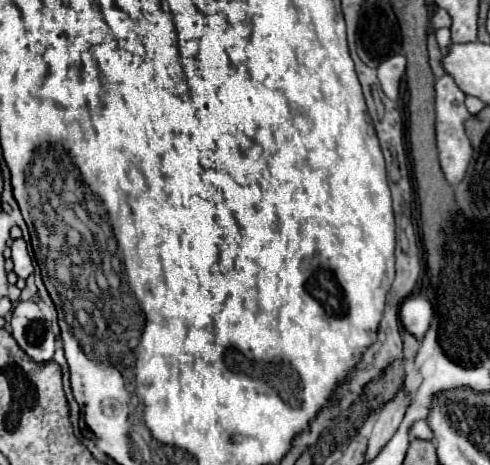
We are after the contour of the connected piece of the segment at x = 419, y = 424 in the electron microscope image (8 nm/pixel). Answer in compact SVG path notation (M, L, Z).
M416 420L410 426L408 434L410 434L410 438L422 438L422 440L430 440L432 438L432 432L430 432L430 428L428 428L428 424L424 420Z

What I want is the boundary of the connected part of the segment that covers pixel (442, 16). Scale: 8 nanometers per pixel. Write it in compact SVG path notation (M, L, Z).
M436 10L436 14L432 16L432 20L430 20L430 24L432 24L432 28L434 30L438 30L438 28L442 28L442 26L450 26L452 24L452 20L450 20L450 16L448 16L448 12L446 10Z

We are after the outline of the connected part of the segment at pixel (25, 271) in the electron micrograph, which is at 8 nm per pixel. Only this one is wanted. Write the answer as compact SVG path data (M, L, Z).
M24 238L14 240L14 244L12 244L12 262L14 262L14 272L20 278L28 278L32 274L32 270L34 270L32 268L32 258L28 254Z

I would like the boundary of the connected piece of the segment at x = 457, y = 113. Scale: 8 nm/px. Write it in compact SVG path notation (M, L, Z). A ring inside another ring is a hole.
M444 74L438 82L436 82L436 138L438 138L438 154L440 154L440 164L442 170L446 174L446 180L450 184L458 184L468 168L468 162L472 158L472 146L470 140L464 132L464 122L466 118L470 118L470 112L464 106L464 96L462 90L456 86L456 82Z

